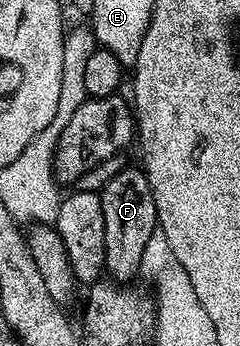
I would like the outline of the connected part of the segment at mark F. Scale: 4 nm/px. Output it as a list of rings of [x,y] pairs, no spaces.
[[[126,167],[120,169],[101,190],[103,203],[103,227],[105,228],[105,273],[114,282],[129,283],[140,274],[143,263],[143,250],[147,248],[147,239],[158,232],[157,208],[144,168]]]

